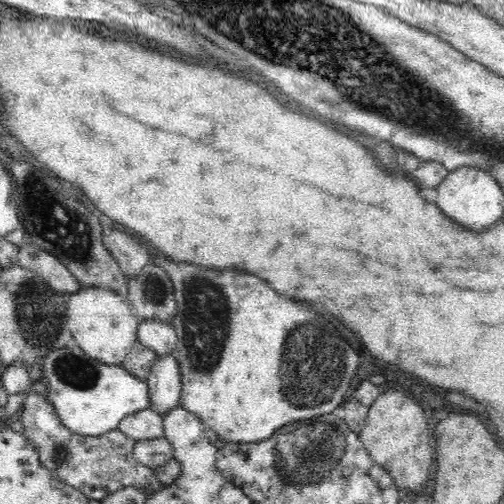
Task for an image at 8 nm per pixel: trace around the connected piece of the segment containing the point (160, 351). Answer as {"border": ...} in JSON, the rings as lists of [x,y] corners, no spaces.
{"border":[[[144,319],[137,326],[137,340],[157,356],[173,354],[177,346],[177,332],[170,322]]]}

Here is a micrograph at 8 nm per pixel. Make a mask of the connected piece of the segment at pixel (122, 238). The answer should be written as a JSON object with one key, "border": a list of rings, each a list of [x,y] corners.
{"border":[[[104,226],[103,243],[110,255],[118,262],[122,274],[128,279],[138,276],[152,256],[149,255],[147,246],[135,240],[126,232]]]}

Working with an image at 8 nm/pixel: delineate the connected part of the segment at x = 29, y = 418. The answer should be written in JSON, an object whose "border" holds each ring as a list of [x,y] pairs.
{"border":[[[36,393],[24,399],[21,411],[22,414],[20,414],[19,420],[24,425],[24,436],[32,442],[33,447],[38,451],[42,464],[63,488],[77,488],[89,499],[102,501],[121,488],[142,488],[142,486],[150,486],[150,484],[158,481],[153,468],[138,464],[132,452],[135,440],[128,438],[119,428],[100,436],[77,435],[62,424],[58,413],[56,413],[52,404],[48,402],[48,399]]]}

